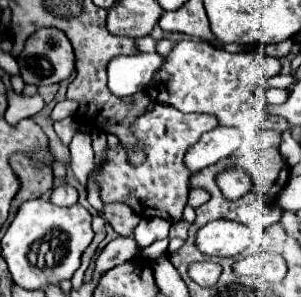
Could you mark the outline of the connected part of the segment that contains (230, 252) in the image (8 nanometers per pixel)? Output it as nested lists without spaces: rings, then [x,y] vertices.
[[[210,221],[196,233],[196,247],[210,257],[236,257],[250,245],[250,229],[238,221]]]

